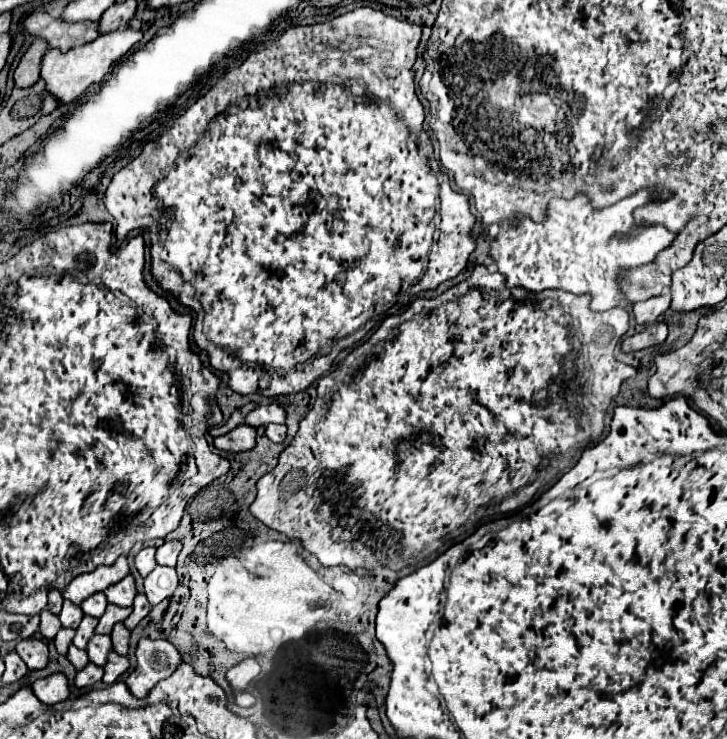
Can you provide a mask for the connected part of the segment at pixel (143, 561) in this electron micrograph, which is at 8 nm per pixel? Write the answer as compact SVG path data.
M142 548L142 550L136 554L134 566L136 566L136 570L140 572L142 578L146 578L146 576L154 570L154 566L156 566L154 554L156 554L156 548Z

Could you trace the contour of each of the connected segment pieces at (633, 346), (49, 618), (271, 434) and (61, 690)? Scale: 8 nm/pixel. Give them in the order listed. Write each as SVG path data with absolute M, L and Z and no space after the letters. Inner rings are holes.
M664 322L650 324L650 326L646 326L646 330L634 334L630 338L624 338L622 352L636 352L636 350L658 346L658 344L662 344L666 340L666 336L668 336L668 328L666 328Z
M42 610L42 612L40 612L40 634L42 634L46 640L52 640L58 630L60 630L60 626L58 626L58 616L50 614L48 610Z
M270 424L270 426L266 426L266 436L272 442L284 442L284 438L286 438L286 426L284 424Z
M52 674L48 678L36 680L32 684L32 692L34 692L34 696L42 704L48 704L48 706L54 706L58 702L64 702L70 696L68 682L66 682L66 676L64 674Z

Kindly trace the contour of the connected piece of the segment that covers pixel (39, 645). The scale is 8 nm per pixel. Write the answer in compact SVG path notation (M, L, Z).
M22 640L16 644L16 654L26 662L28 670L42 670L48 664L48 648L42 640Z

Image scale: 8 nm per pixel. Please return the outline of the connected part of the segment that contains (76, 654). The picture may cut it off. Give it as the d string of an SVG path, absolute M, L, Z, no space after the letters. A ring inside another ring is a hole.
M70 646L68 652L66 652L66 658L72 662L72 666L76 670L82 670L86 664L88 664L88 658L86 658L86 652L84 650L78 650L76 646Z

